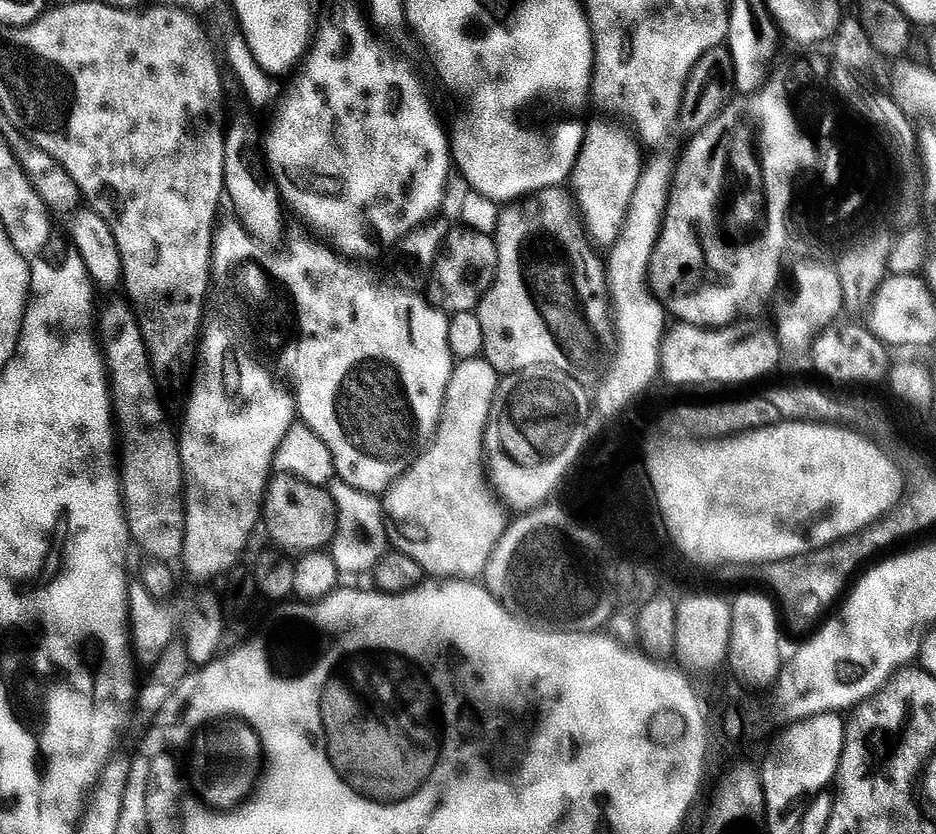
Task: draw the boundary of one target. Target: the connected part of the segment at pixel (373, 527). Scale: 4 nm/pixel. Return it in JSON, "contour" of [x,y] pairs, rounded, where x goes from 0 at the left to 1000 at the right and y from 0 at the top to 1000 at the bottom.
{"contour":[[[357,573],[350,586],[359,604],[359,640],[353,653],[358,677],[369,689],[396,687],[413,665],[417,655],[409,603],[401,594],[382,589],[362,573]]]}

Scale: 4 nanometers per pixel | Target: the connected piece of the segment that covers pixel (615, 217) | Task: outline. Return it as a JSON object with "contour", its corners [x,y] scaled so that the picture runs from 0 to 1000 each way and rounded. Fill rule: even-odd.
{"contour":[[[629,143],[624,156],[624,174],[620,177],[609,212],[610,229],[626,265],[627,277],[634,284],[637,282],[639,287],[649,290],[657,289],[662,282],[662,275],[667,272],[667,263],[686,205],[685,192],[668,185],[679,177],[675,171],[676,159],[668,153],[661,153],[650,144]]]}

